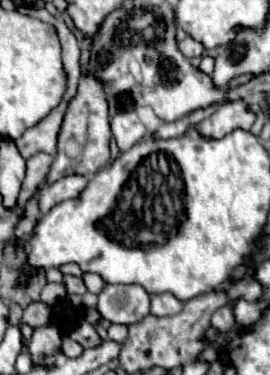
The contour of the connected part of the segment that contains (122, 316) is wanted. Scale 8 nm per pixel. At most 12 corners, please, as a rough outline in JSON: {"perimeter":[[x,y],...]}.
{"perimeter":[[107,284],[97,310],[115,324],[149,314],[141,286]]}

